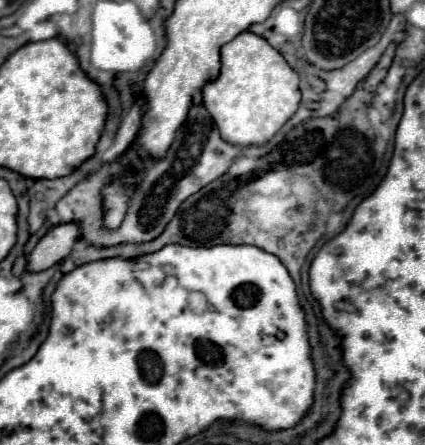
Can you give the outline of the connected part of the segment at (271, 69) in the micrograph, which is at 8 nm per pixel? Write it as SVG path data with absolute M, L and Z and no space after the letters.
M243 31L229 43L221 47L221 73L213 83L207 83L203 87L203 105L211 113L215 125L219 127L219 133L223 141L231 145L265 145L297 111L301 101L299 91L299 75L287 65L283 55L275 51L263 37Z

